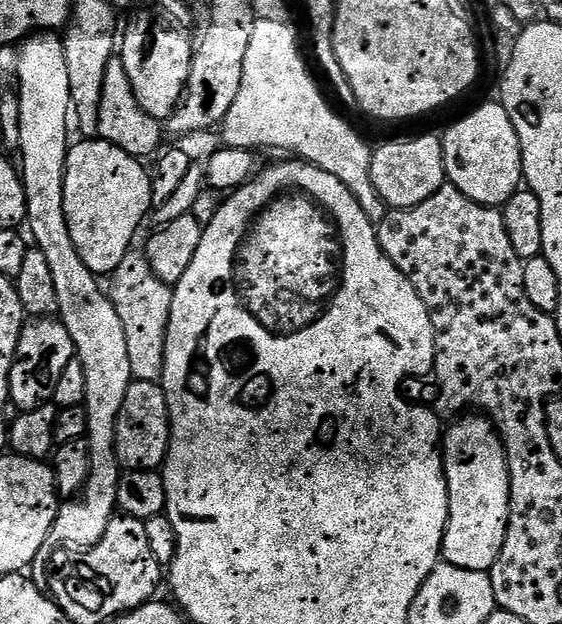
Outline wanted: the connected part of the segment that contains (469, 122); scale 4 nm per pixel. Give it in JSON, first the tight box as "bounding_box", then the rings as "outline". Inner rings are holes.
{"bounding_box":[441,105,523,207],"outline":[[[482,105],[462,117],[447,133],[441,134],[446,179],[468,199],[481,205],[501,207],[523,184],[522,152],[518,126],[512,123],[505,105]]]}

